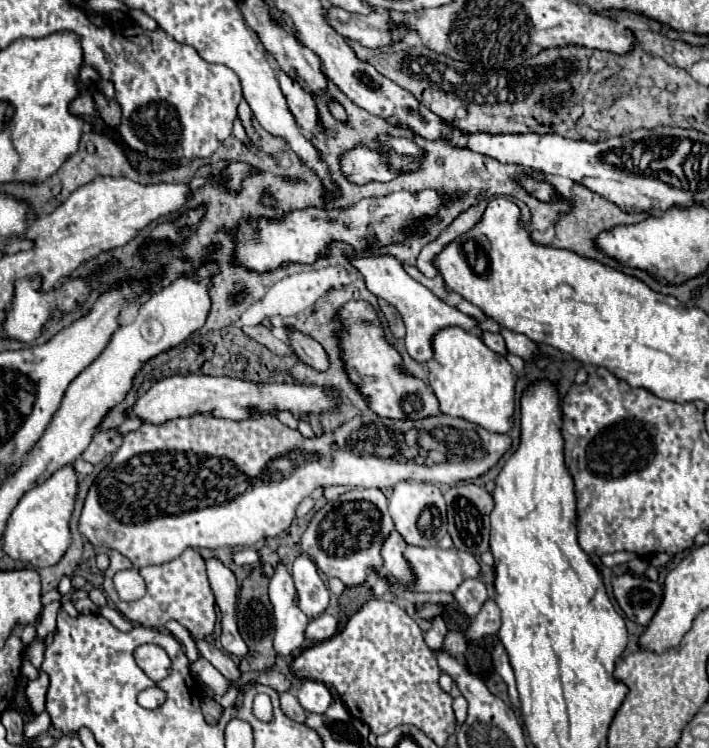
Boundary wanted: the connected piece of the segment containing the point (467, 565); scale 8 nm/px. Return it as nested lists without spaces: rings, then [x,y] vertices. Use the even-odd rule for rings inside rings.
[[[407,547],[407,561],[415,569],[417,591],[455,593],[465,579],[479,579],[481,563],[455,547]]]

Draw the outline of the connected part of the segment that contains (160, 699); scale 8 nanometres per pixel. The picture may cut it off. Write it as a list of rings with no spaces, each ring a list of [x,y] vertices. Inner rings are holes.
[[[157,686],[141,691],[137,697],[138,703],[146,709],[156,709],[165,703],[165,693]]]

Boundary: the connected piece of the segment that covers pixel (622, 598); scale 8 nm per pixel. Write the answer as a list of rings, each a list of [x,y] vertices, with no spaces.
[[[625,573],[613,579],[613,595],[631,621],[647,627],[663,601],[663,585]]]

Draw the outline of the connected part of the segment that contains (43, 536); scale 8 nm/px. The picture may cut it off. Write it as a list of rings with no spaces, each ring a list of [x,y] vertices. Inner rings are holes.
[[[71,465],[53,473],[45,483],[23,495],[23,501],[11,513],[11,521],[7,521],[7,529],[3,533],[3,551],[11,559],[19,559],[31,563],[33,567],[51,567],[55,565],[71,545],[69,519],[73,513],[77,497],[77,475]]]

